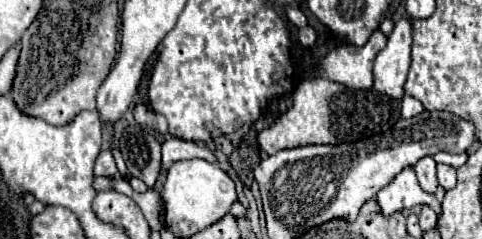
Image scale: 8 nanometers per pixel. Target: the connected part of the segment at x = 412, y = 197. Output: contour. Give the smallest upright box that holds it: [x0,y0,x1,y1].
[377,167,441,215]

